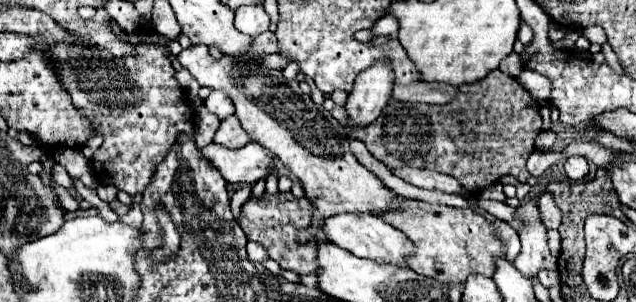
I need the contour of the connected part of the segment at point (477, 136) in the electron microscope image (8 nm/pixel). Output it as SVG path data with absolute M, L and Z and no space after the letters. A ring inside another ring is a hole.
M490 71L482 81L472 83L472 85L462 85L458 89L458 95L452 103L448 105L420 105L414 103L410 105L410 113L396 113L396 103L388 103L382 111L382 115L364 129L358 131L350 131L346 129L346 133L354 133L360 141L364 141L364 145L368 147L368 151L382 161L386 167L394 169L394 167L418 167L418 169L430 169L436 173L444 173L450 175L454 179L458 179L458 183L470 193L470 195L478 195L480 191L484 191L486 187L498 183L504 175L512 175L516 177L520 183L526 183L530 173L526 169L526 159L530 157L530 153L534 151L534 139L536 135L542 131L542 119L538 115L540 105L530 97L530 93L518 83L518 79L504 75L502 71Z

